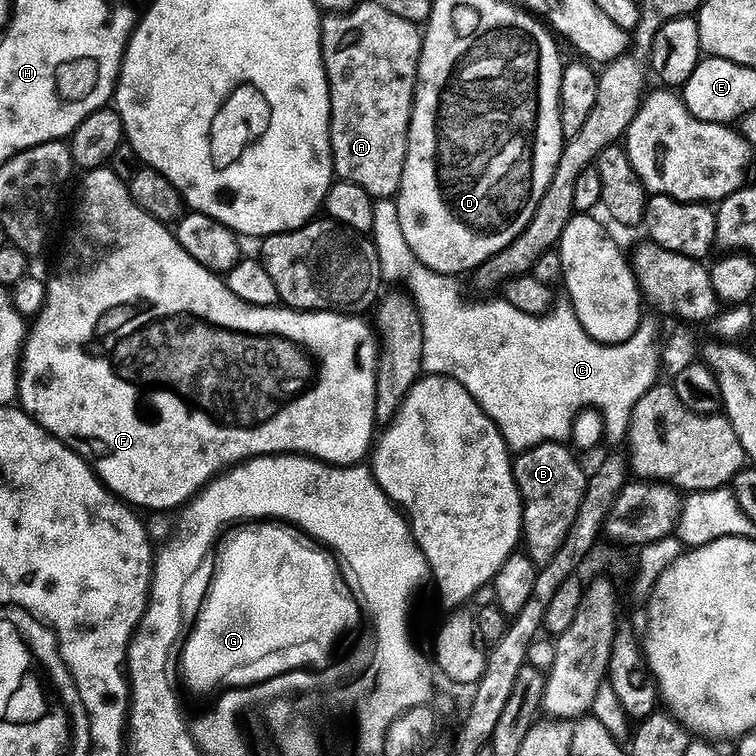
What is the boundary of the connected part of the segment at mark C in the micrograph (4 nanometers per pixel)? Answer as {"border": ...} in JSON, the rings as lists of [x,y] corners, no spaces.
{"border":[[[380,198],[375,201],[374,222],[372,223],[370,239],[376,248],[378,262],[380,263],[380,274],[385,281],[398,279],[402,268],[408,268],[404,272],[408,278],[409,289],[407,288],[407,291],[420,312],[420,321],[422,322],[423,371],[433,376],[453,376],[455,380],[462,382],[462,386],[466,386],[466,390],[478,402],[481,410],[494,422],[494,426],[498,426],[502,438],[508,443],[508,447],[513,453],[519,454],[525,448],[533,448],[539,444],[545,444],[548,440],[557,442],[567,441],[572,435],[574,418],[584,408],[595,408],[600,413],[604,423],[604,440],[607,443],[612,443],[612,446],[620,446],[625,443],[632,407],[636,405],[638,398],[642,398],[642,394],[646,394],[646,390],[650,390],[652,385],[657,383],[658,380],[658,376],[656,376],[656,372],[658,373],[658,336],[656,340],[656,324],[654,321],[648,320],[648,318],[641,319],[638,330],[634,330],[634,334],[623,337],[619,342],[601,342],[597,337],[586,334],[586,330],[578,322],[574,308],[571,308],[568,304],[557,303],[555,307],[545,312],[542,316],[522,314],[522,310],[518,310],[518,306],[510,306],[510,302],[503,298],[497,298],[497,300],[492,300],[496,298],[484,298],[481,299],[484,300],[481,304],[467,304],[460,294],[459,286],[456,285],[457,277],[455,275],[430,270],[430,266],[426,266],[416,259],[416,255],[412,253],[406,238],[402,234],[402,226],[398,226],[398,210],[396,209],[396,201],[392,198]]]}

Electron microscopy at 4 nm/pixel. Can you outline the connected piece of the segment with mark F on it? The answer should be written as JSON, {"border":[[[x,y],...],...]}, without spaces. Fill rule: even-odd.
{"border":[[[111,167],[89,168],[83,173],[80,180],[80,201],[76,204],[76,229],[72,232],[72,237],[68,240],[69,252],[60,260],[60,265],[56,268],[56,273],[52,277],[47,277],[45,283],[45,300],[40,311],[35,314],[27,329],[24,346],[20,353],[20,370],[18,373],[18,404],[23,408],[33,420],[37,420],[50,436],[58,438],[70,450],[77,452],[84,461],[92,467],[97,478],[108,487],[108,490],[119,496],[125,504],[140,508],[173,508],[179,509],[188,503],[205,484],[214,476],[219,476],[225,468],[231,468],[234,464],[239,464],[242,460],[247,460],[250,456],[275,456],[282,452],[295,452],[301,456],[313,456],[316,460],[324,460],[328,464],[358,464],[369,455],[370,449],[374,444],[374,431],[377,427],[376,415],[374,414],[374,382],[376,381],[376,357],[378,355],[378,340],[374,335],[373,329],[356,314],[345,314],[342,312],[302,312],[287,306],[273,306],[263,308],[242,302],[238,294],[234,294],[227,286],[227,283],[217,273],[206,270],[182,246],[176,241],[176,233],[171,227],[158,218],[150,218],[138,202],[130,194],[127,183],[118,174],[114,174]]]}

